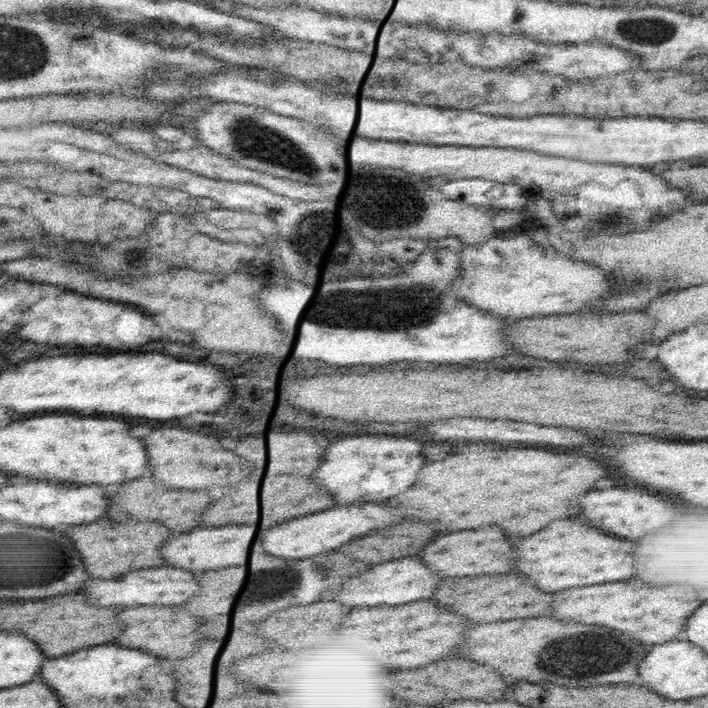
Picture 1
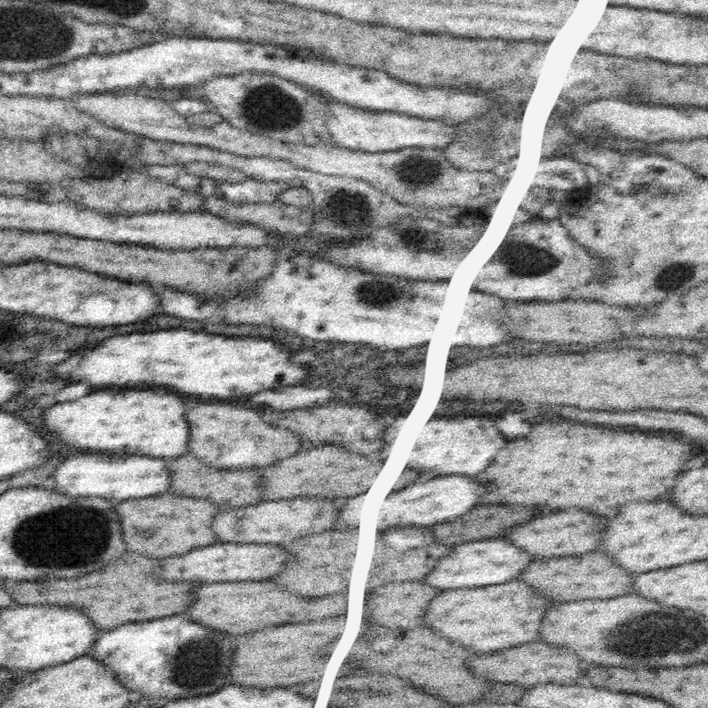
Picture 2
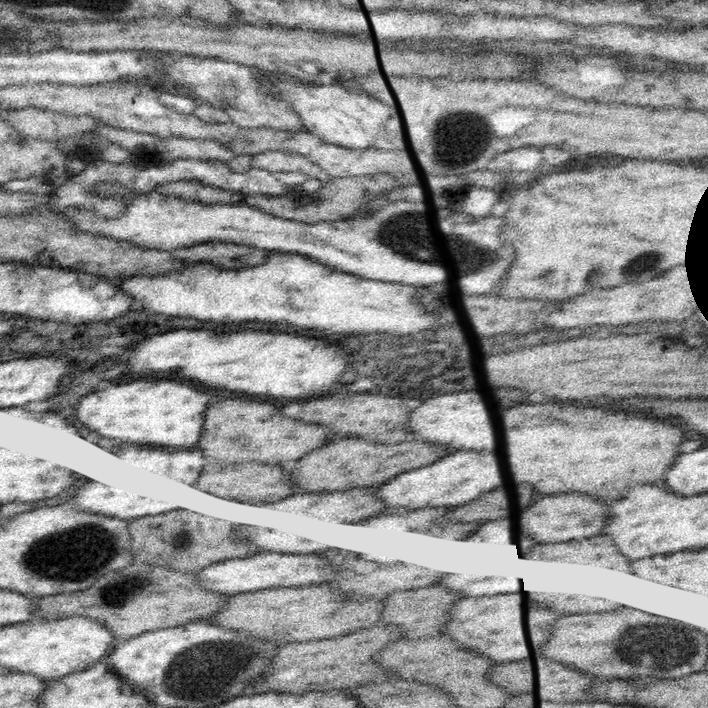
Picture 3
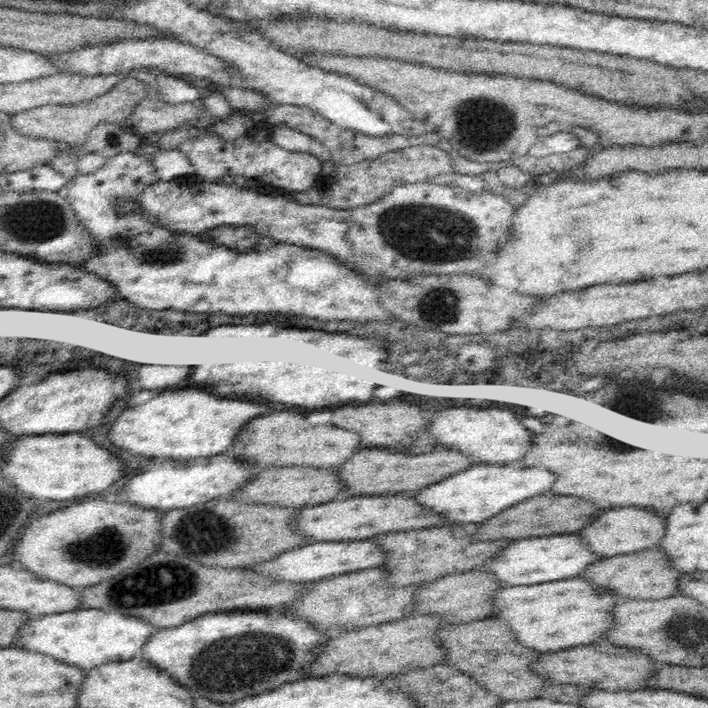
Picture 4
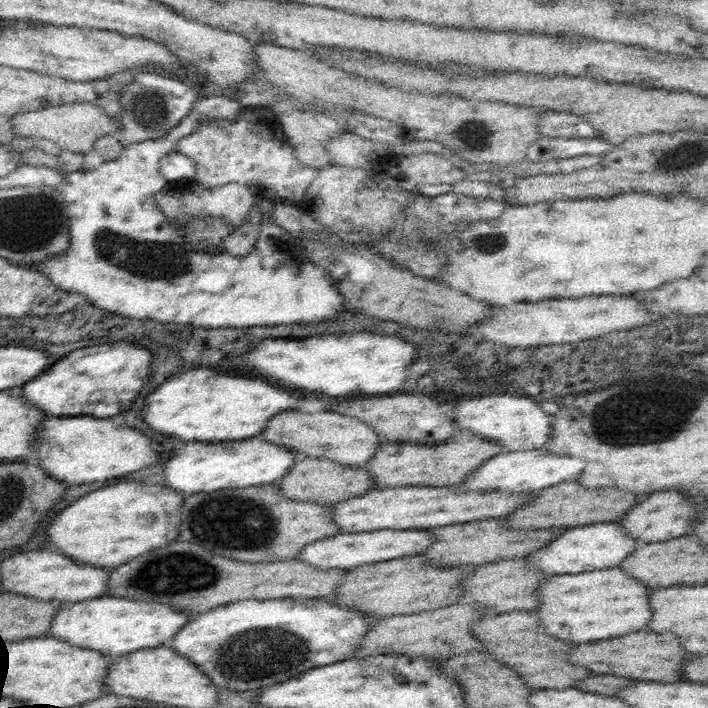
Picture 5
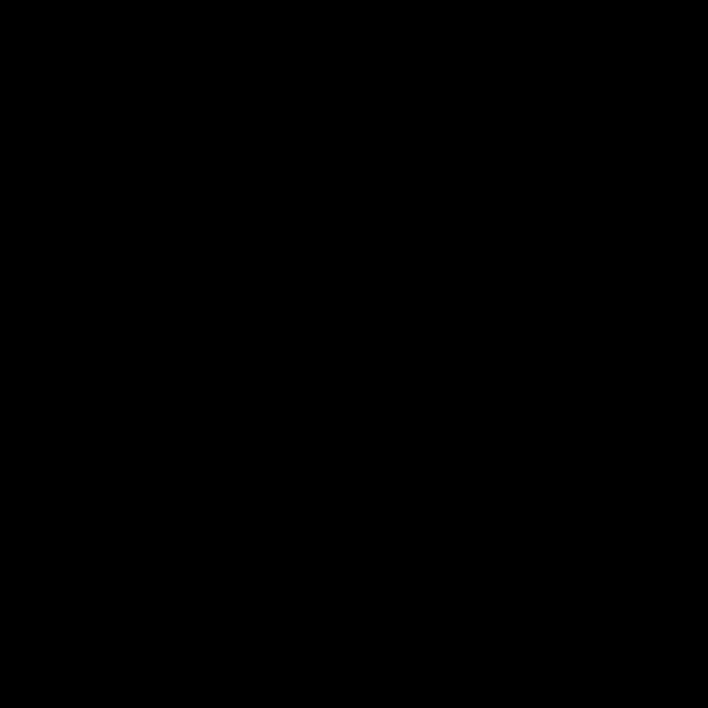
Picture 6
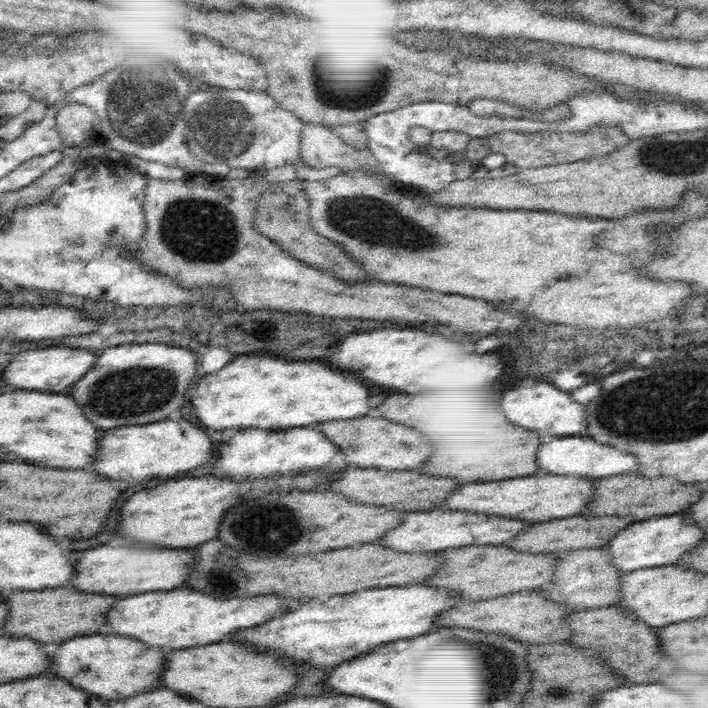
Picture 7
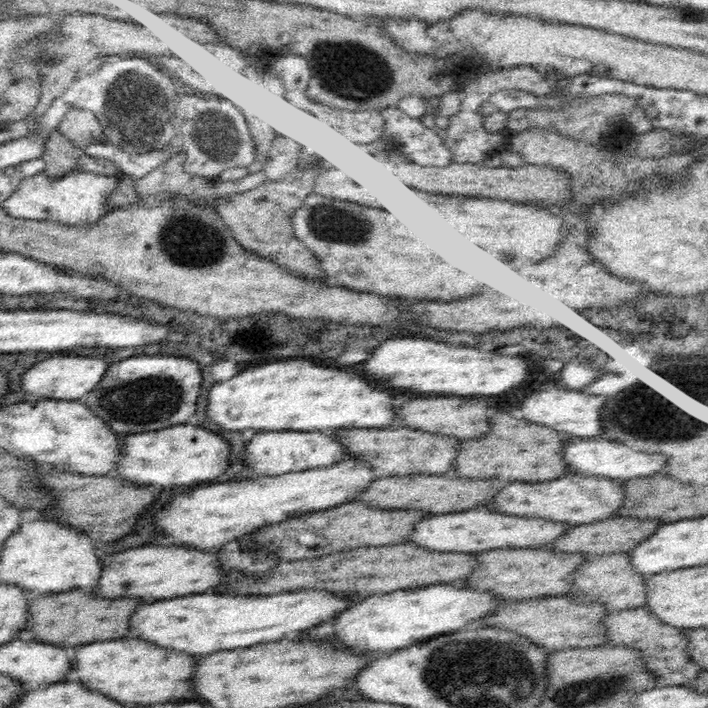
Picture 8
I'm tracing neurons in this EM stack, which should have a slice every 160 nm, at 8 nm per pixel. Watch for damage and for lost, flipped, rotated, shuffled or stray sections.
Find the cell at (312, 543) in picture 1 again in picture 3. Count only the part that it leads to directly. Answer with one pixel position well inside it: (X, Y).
(456, 479)

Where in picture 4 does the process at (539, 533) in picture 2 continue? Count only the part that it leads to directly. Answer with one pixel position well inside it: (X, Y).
(621, 532)

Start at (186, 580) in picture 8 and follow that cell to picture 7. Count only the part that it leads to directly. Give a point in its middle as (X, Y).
(103, 570)

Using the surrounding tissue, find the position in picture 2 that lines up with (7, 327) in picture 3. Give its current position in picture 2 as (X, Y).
(10, 327)

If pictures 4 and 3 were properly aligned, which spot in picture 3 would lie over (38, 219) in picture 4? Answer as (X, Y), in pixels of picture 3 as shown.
(25, 221)

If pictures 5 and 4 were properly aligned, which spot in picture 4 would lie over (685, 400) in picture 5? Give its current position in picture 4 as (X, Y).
(687, 387)

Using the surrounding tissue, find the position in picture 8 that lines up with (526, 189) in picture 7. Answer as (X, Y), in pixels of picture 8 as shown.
(532, 180)

